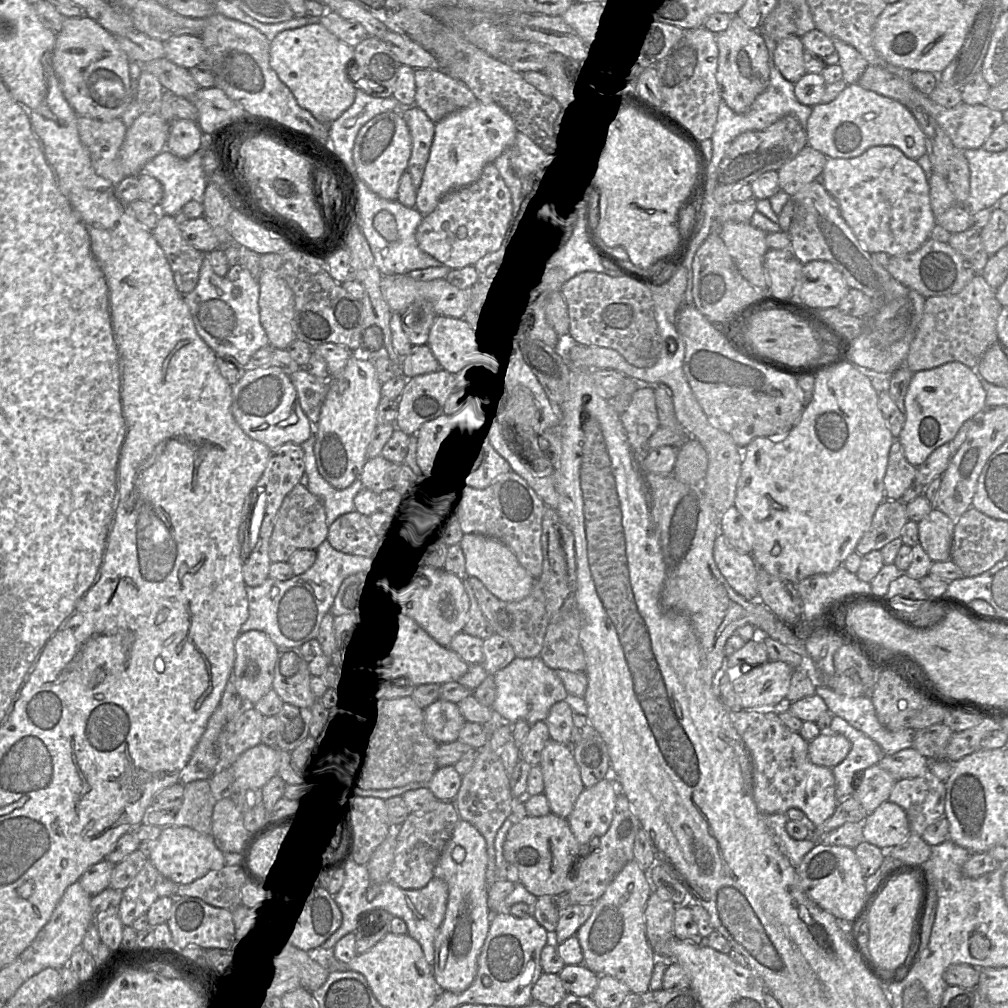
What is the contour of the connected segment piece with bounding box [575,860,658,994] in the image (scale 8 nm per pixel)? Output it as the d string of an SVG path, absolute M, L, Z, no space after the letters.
M636 860L627 863L609 884L604 894L593 904L593 911L579 928L576 937L583 952L583 964L598 976L608 975L623 982L630 993L643 994L649 990L654 965L658 960L646 937L645 907L652 892L649 872L643 871Z

